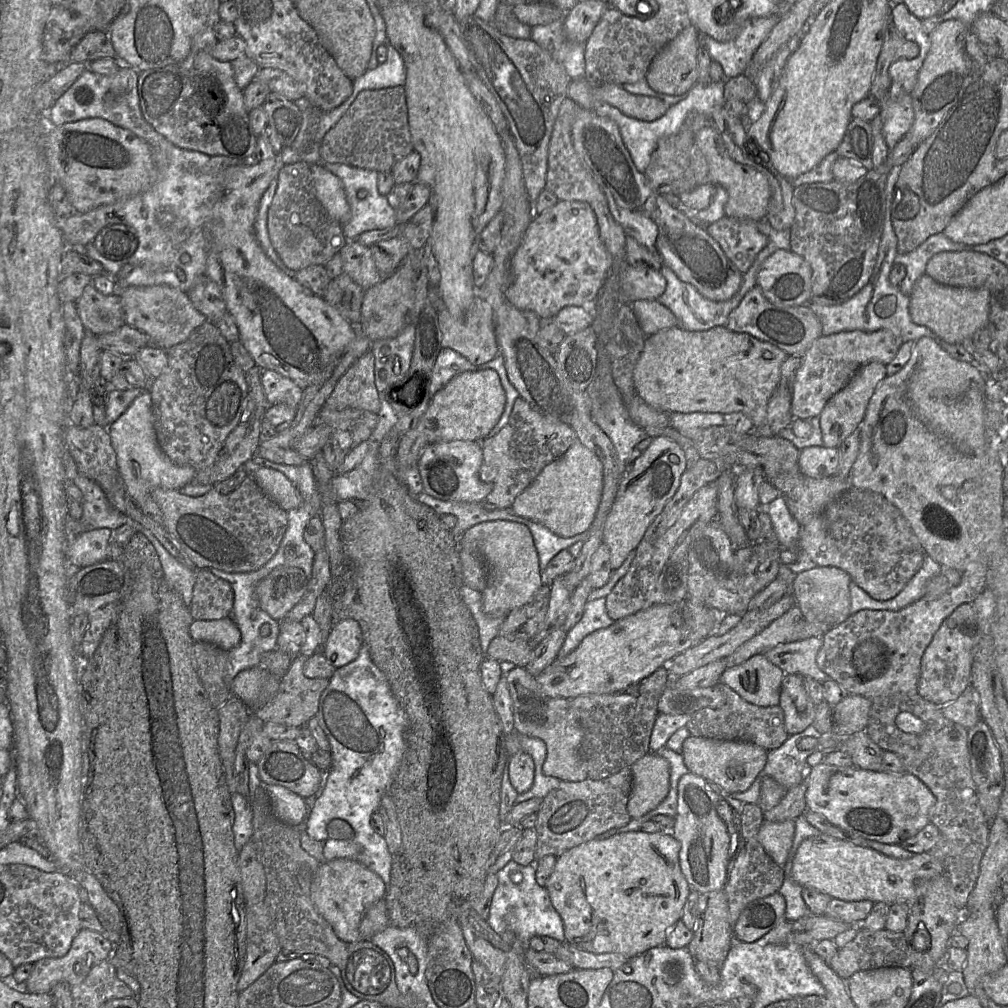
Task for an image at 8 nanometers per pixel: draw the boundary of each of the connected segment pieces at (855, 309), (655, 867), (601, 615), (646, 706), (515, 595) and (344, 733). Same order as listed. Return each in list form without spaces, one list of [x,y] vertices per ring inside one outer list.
[[[894,166],[887,177],[885,186],[885,216],[882,237],[880,240],[876,264],[869,282],[857,294],[842,304],[824,306],[819,304],[808,304],[817,315],[822,324],[822,335],[830,335],[844,331],[875,332],[881,329],[891,330],[902,342],[917,341],[922,337],[933,339],[952,358],[971,363],[975,366],[974,357],[969,354],[961,343],[950,344],[942,340],[933,331],[925,326],[913,323],[909,313],[909,297],[904,295],[898,288],[889,281],[889,274],[894,265],[897,253],[897,236],[892,225],[892,203],[895,196],[895,187],[900,175],[901,166]]]
[[[632,831],[607,839],[594,838],[558,856],[545,888],[562,918],[565,942],[587,952],[620,953],[628,959],[664,945],[669,930],[680,920],[691,891],[680,868],[680,848],[680,842],[672,835]]]
[[[605,598],[586,602],[581,619],[566,633],[564,643],[557,657],[563,658],[567,656],[579,646],[587,635],[607,628],[613,623],[614,621],[606,611]]]
[[[667,666],[617,692],[582,695],[570,699],[574,715],[583,731],[580,757],[587,768],[587,778],[602,780],[633,764],[650,753],[650,738],[658,711],[659,699],[671,680]]]
[[[488,521],[468,529],[459,539],[459,548],[479,553],[488,570],[488,583],[482,592],[486,615],[506,616],[529,602],[542,585],[539,557],[530,530],[523,524],[510,521]]]
[[[364,643],[357,658],[338,668],[329,679],[329,684],[321,695],[316,717],[329,740],[332,765],[323,775],[322,793],[316,798],[310,810],[307,809],[304,820],[294,827],[300,833],[307,832],[311,839],[322,845],[325,862],[350,859],[363,864],[382,878],[387,893],[393,855],[388,850],[385,838],[372,829],[370,819],[373,813],[378,812],[383,795],[389,792],[404,757],[407,719],[393,696],[385,675],[373,663]]]

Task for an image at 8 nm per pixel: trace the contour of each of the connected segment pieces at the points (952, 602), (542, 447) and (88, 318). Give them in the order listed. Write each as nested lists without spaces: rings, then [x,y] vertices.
[[[981,556],[969,564],[961,573],[960,583],[951,587],[938,599],[928,600],[921,598],[898,611],[865,609],[850,615],[842,623],[829,629],[822,636],[823,645],[816,656],[818,667],[850,695],[861,695],[871,700],[894,693],[904,693],[907,695],[918,693],[921,659],[925,649],[944,620],[956,608],[962,604],[973,603],[982,593],[985,587],[987,570],[987,556]]]
[[[522,398],[514,402],[508,422],[501,431],[485,438],[482,443],[483,463],[479,477],[493,484],[486,501],[497,509],[510,509],[521,494],[551,462],[560,458],[575,442],[577,437],[571,426],[550,420],[535,410]]]
[[[90,284],[76,303],[85,330],[96,336],[114,332],[125,325],[119,290],[111,295],[103,295]]]

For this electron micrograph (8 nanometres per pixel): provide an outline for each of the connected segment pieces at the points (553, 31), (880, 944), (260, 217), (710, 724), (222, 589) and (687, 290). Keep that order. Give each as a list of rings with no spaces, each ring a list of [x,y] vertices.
[[[564,17],[548,24],[532,27],[531,40],[547,50],[555,60],[562,64],[571,80],[585,77],[585,42],[571,43],[564,35]]]
[[[861,927],[855,938],[839,948],[828,962],[829,967],[842,979],[847,980],[855,972],[885,967],[911,968],[912,954],[904,932],[893,932],[886,928],[872,931]]]
[[[275,178],[274,180],[272,180],[260,200],[257,217],[254,222],[255,236],[264,253],[276,264],[276,266],[278,266],[288,276],[295,278],[296,271],[288,268],[280,259],[271,244],[267,229],[268,209],[275,195],[277,186],[278,180]]]
[[[719,681],[718,688],[725,694],[726,703],[720,708],[702,708],[693,714],[687,723],[691,736],[716,740],[738,740],[750,742],[771,751],[781,747],[788,739],[784,711],[779,705],[762,707],[751,704],[726,684]]]
[[[209,569],[197,571],[190,612],[194,619],[219,620],[230,616],[234,606],[234,592],[226,580],[218,578]]]
[[[663,266],[659,271],[666,279],[666,288],[657,300],[674,313],[680,324],[678,327],[689,331],[705,331],[716,326],[725,326],[729,314],[744,297],[740,296],[737,291],[732,298],[726,301],[712,301],[703,297],[693,285],[681,281],[668,267]]]

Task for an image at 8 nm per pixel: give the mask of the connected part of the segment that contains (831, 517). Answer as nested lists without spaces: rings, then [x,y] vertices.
[[[850,487],[808,523],[800,527],[797,549],[805,551],[817,566],[844,570],[853,582],[876,600],[898,595],[922,567],[926,551],[900,510],[883,495]]]

